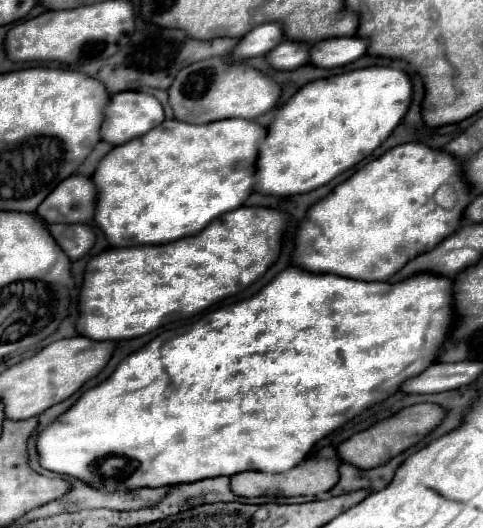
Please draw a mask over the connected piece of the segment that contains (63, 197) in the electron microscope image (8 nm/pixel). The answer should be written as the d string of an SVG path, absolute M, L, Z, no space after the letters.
M69 176L39 206L37 216L45 222L89 222L95 206L95 184L85 176Z

